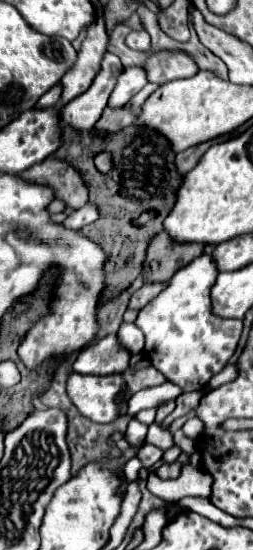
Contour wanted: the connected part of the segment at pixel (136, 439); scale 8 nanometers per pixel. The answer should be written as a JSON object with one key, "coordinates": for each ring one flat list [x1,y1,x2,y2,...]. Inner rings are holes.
{"coordinates":[[132,419,127,426,125,437,131,446,140,448,145,441,147,432,148,426,137,419]]}

